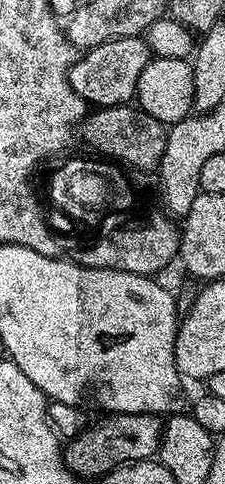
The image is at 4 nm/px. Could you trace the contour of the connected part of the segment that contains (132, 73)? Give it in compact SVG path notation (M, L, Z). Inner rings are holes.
M145 38L113 39L104 45L96 45L85 52L70 66L70 84L87 105L99 107L120 107L135 98L140 73L144 73L152 58Z

